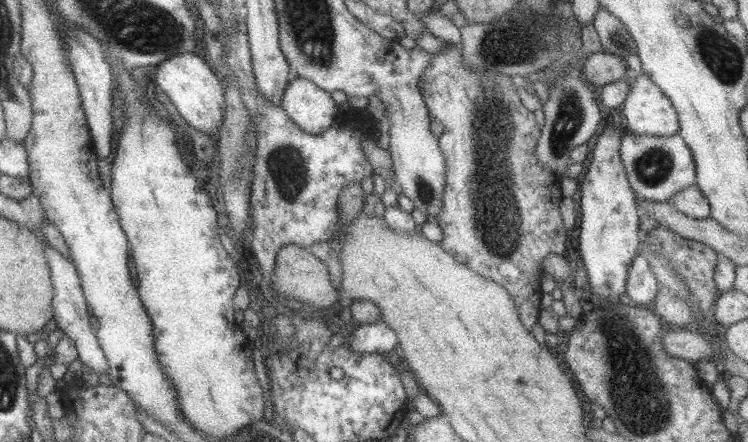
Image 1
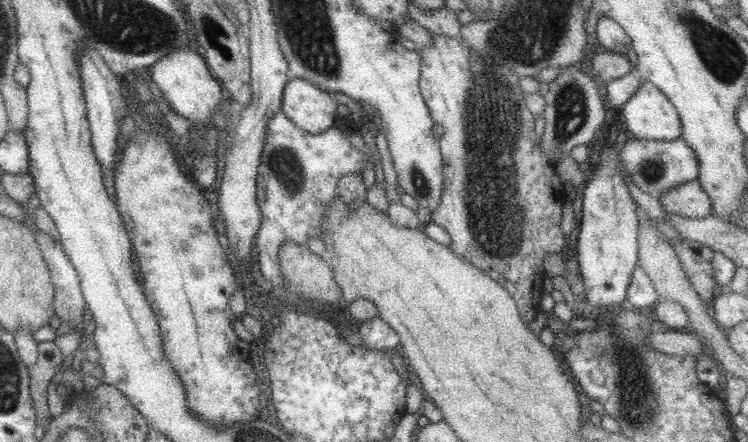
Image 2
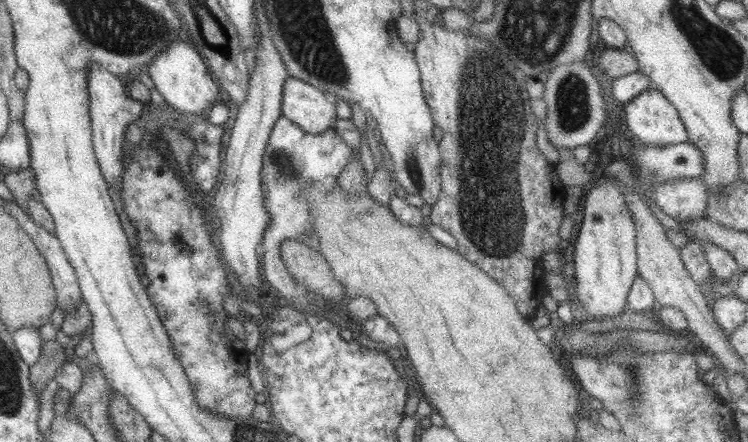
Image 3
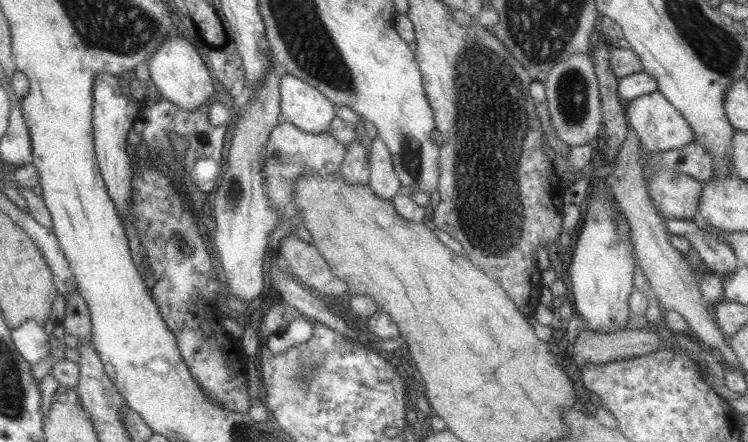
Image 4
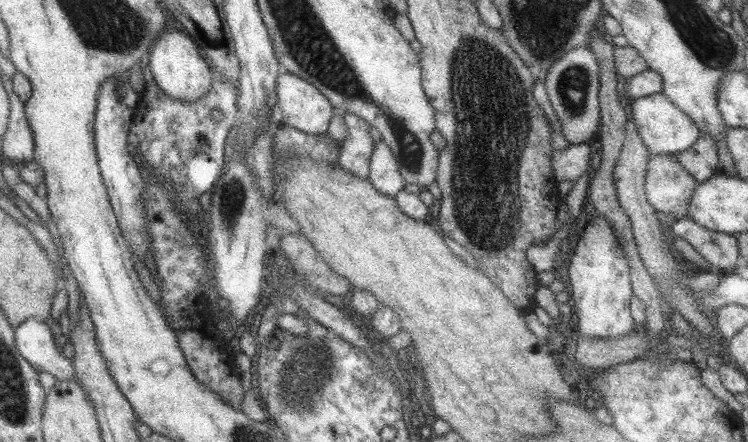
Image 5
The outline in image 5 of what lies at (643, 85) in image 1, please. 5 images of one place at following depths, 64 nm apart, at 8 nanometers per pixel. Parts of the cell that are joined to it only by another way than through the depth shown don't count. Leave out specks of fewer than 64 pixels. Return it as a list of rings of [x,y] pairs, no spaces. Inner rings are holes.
[[[662,93],[630,100],[626,107],[630,112],[632,121],[635,122],[637,133],[650,155],[672,155],[674,152],[681,152],[696,142],[700,136],[691,119],[671,104]]]

